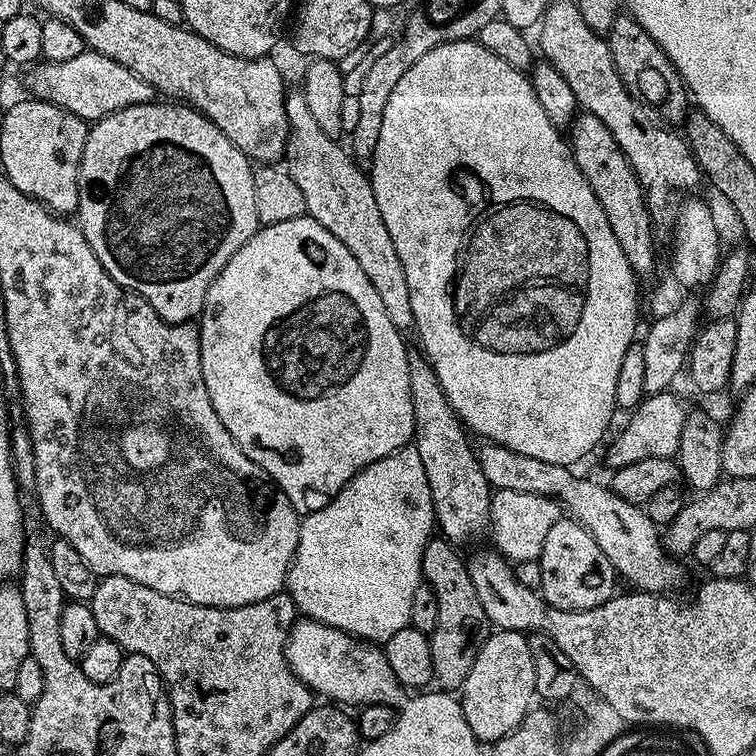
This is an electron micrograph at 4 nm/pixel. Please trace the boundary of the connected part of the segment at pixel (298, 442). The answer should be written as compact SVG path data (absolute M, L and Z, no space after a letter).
M305 214L298 218L290 218L290 222L274 222L257 228L256 233L250 238L250 242L246 242L246 246L242 246L242 250L238 250L238 254L234 254L234 258L230 258L230 262L226 262L226 266L222 266L218 278L214 278L214 282L206 294L204 310L198 317L198 327L200 330L202 378L206 382L210 402L214 406L218 418L222 418L222 426L226 426L226 430L230 430L230 438L234 438L234 442L238 442L238 446L246 454L246 458L250 458L256 463L284 491L286 498L290 498L296 512L307 514L314 510L322 510L322 506L329 504L338 494L338 490L342 490L342 486L346 486L346 482L350 482L350 478L354 478L356 472L378 462L378 458L386 458L386 454L394 454L413 439L416 427L414 426L414 402L410 398L410 370L408 369L410 352L409 349L404 349L404 340L400 337L403 336L401 329L396 328L394 322L390 322L390 317L386 315L386 306L382 306L382 298L378 298L378 290L374 290L374 286L371 284L370 278L366 278L362 266L358 266L358 258L354 258L354 254L350 254L350 250L346 250L346 246L342 246L342 242L338 242L338 238L334 238L334 234L330 234L330 230L326 230L326 226L319 224L313 216Z

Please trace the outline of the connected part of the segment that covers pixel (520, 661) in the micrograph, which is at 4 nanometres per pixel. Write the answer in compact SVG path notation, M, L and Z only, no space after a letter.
M493 631L485 640L474 666L470 666L470 674L466 674L463 692L459 702L476 737L488 746L506 738L506 734L519 726L537 699L528 636L522 632Z

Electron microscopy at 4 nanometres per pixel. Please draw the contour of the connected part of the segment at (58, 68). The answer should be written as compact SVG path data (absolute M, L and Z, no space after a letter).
M91 50L78 54L78 58L66 58L66 62L37 63L27 72L27 91L35 99L62 106L86 122L101 120L131 104L151 104L158 96L150 82L138 78L134 70L126 70L122 62Z

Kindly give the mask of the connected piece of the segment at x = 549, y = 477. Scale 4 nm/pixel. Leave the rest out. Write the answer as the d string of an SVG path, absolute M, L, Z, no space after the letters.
M483 443L477 447L479 465L486 475L488 484L493 489L517 490L522 493L538 494L539 496L551 496L557 498L565 511L575 520L577 524L583 525L601 547L606 558L610 559L610 564L614 566L617 575L626 578L633 589L644 592L655 592L666 594L672 591L682 580L682 568L679 561L676 561L663 545L663 539L659 527L653 523L639 505L626 502L625 499L618 498L607 485L600 486L598 483L582 478L573 472L567 465L548 463L539 461L538 458L529 458L518 454L516 451L507 450L497 444Z

